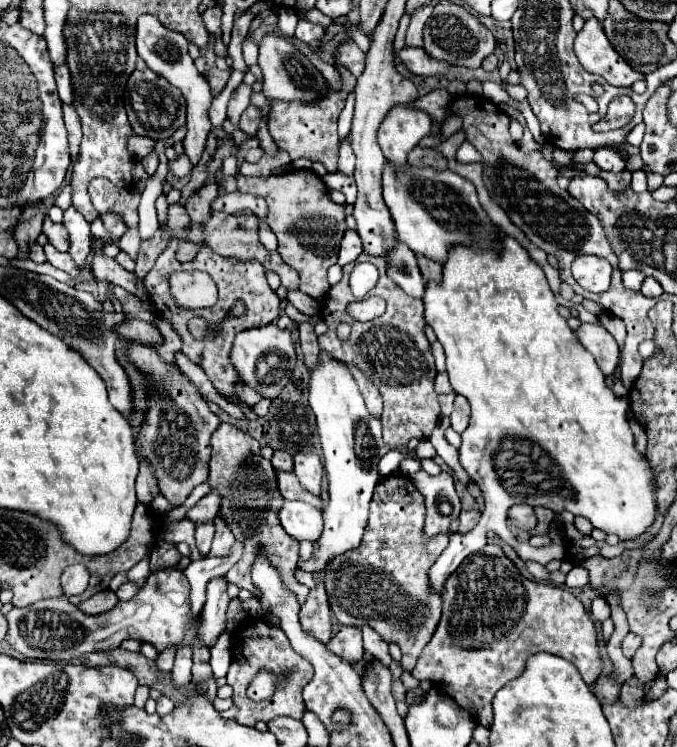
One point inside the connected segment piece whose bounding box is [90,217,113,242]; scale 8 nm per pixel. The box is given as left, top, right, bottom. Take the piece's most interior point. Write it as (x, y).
(97, 229)

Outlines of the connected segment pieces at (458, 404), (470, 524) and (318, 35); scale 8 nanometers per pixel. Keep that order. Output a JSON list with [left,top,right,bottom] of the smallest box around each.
[[449,394,469,434],[459,510,481,532],[295,20,325,46]]

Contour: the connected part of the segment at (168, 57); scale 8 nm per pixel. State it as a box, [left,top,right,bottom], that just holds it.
[135,16,215,164]

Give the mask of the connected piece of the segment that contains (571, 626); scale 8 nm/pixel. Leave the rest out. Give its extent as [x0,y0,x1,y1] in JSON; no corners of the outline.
[411,544,603,726]

